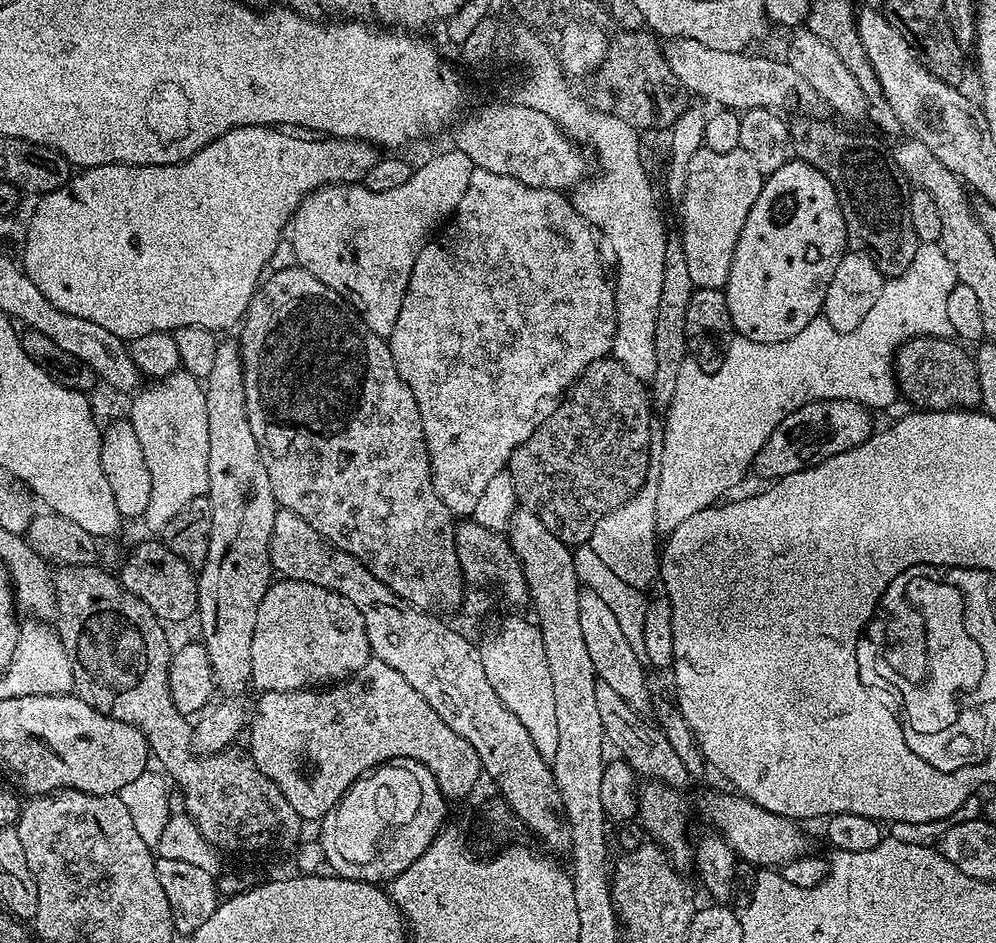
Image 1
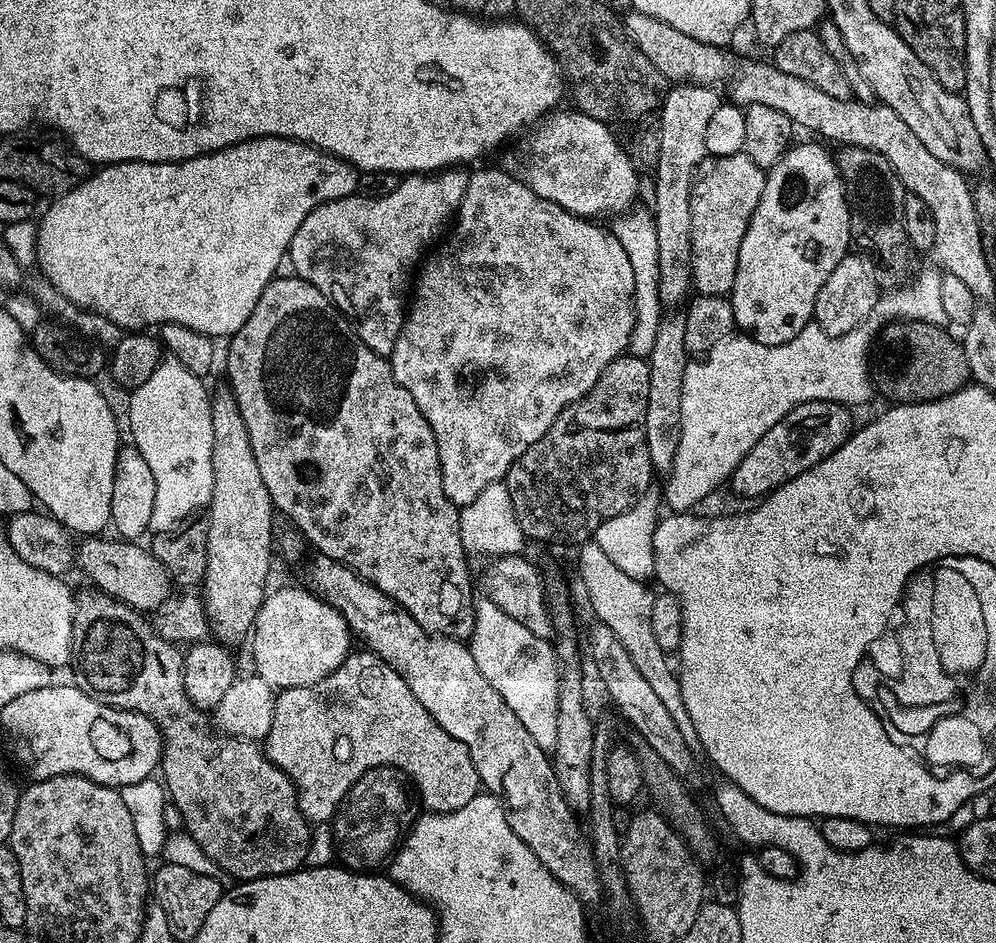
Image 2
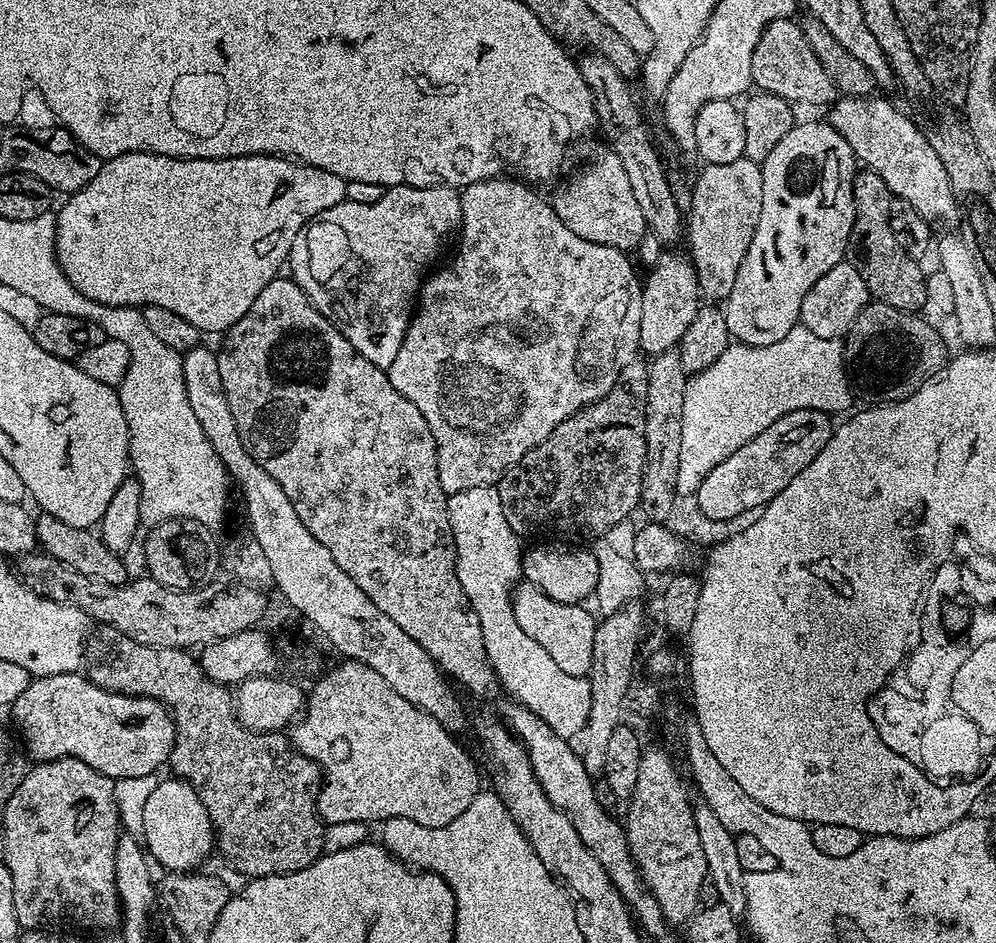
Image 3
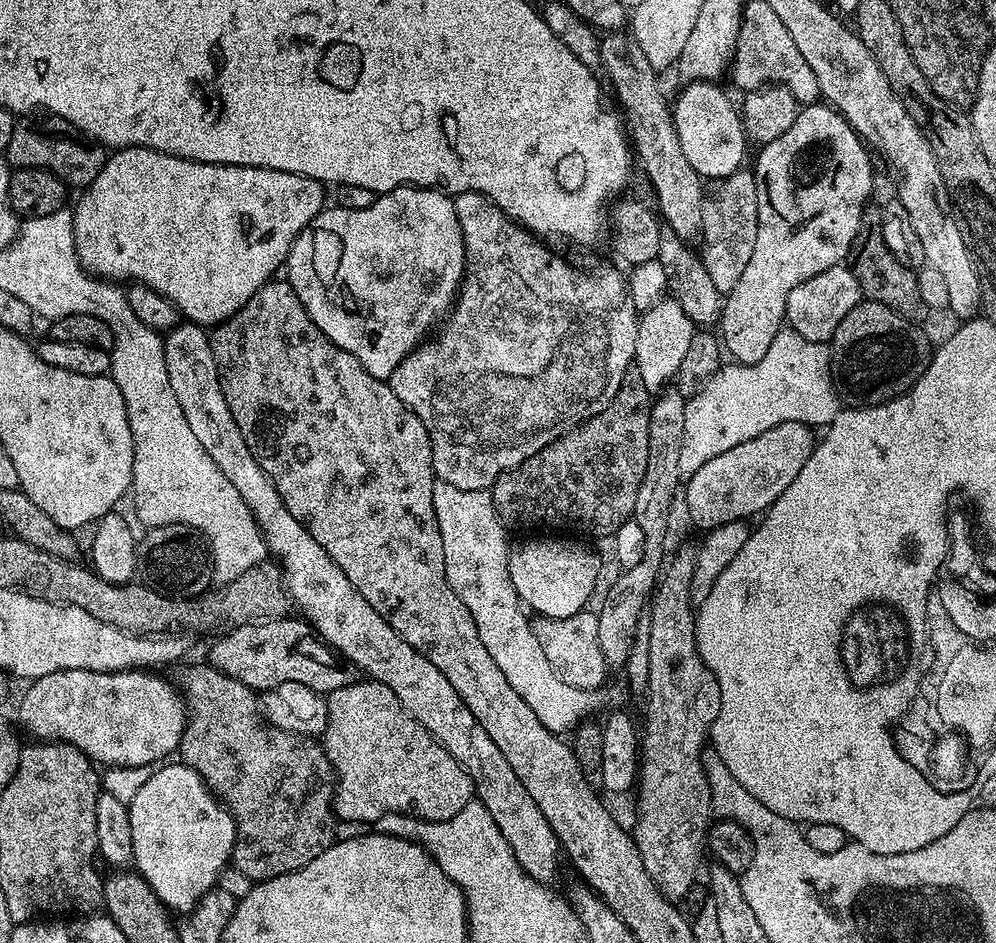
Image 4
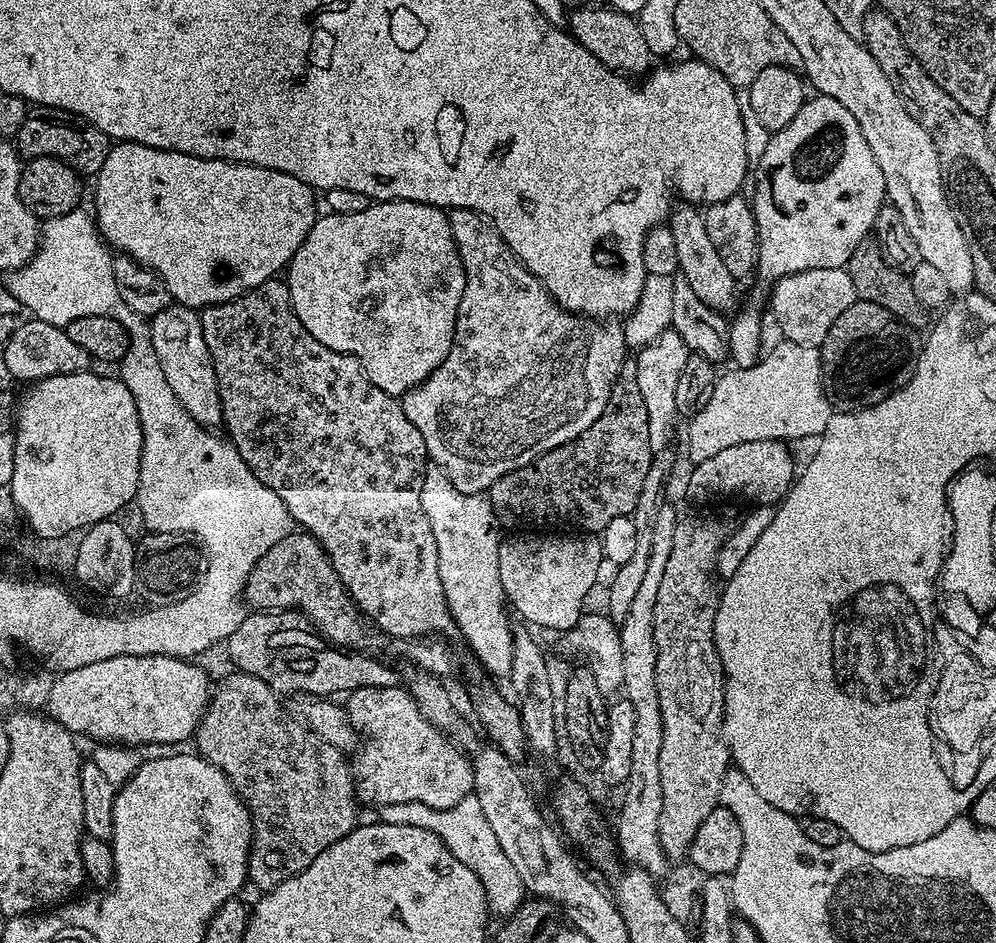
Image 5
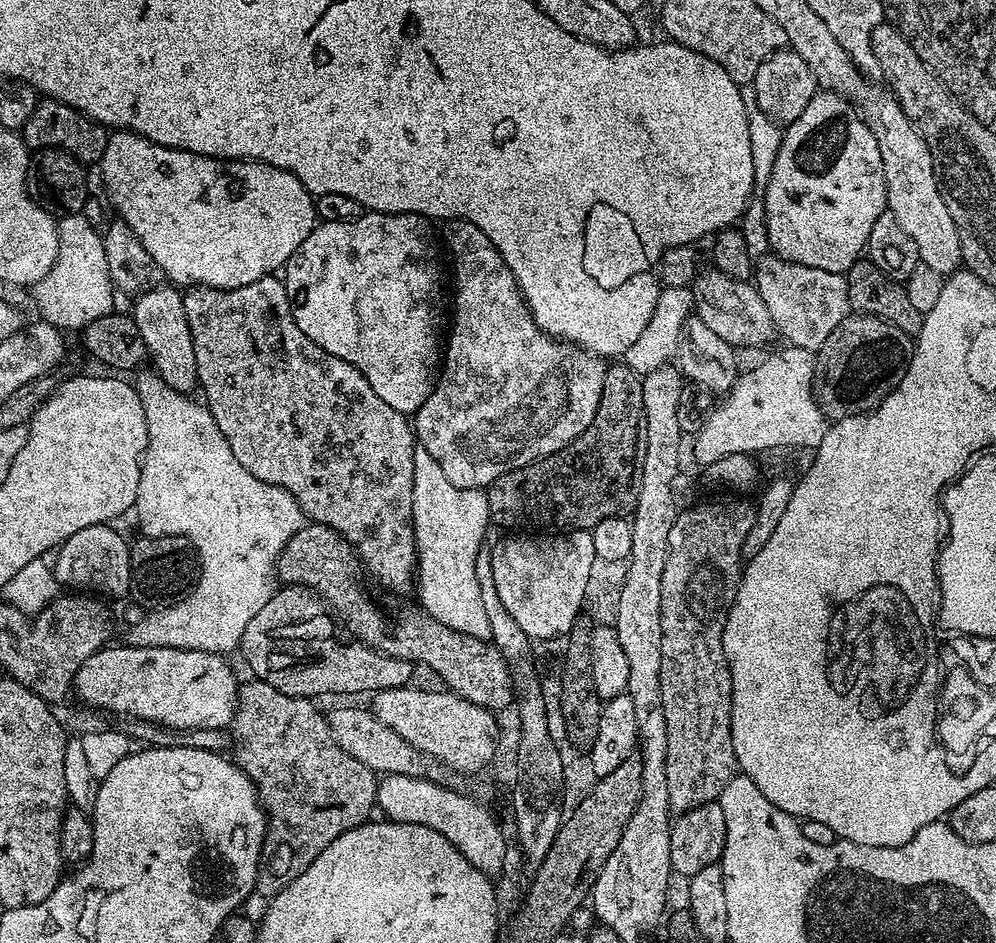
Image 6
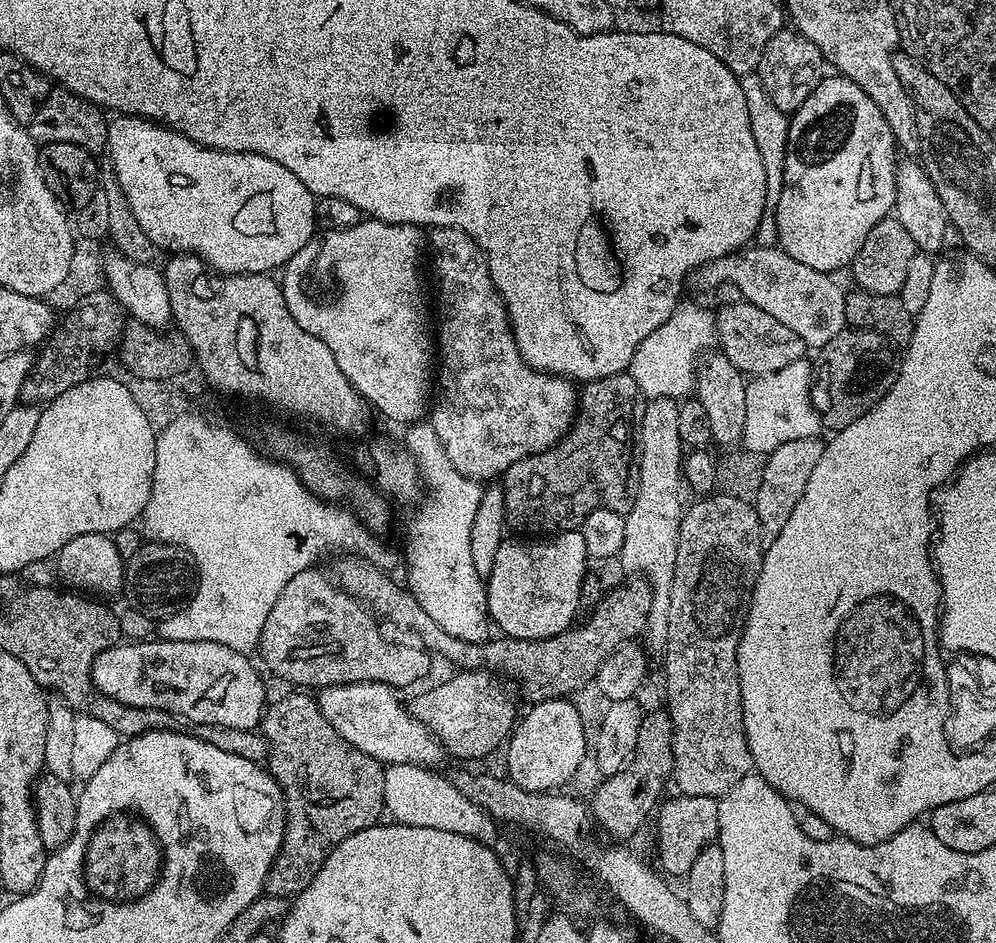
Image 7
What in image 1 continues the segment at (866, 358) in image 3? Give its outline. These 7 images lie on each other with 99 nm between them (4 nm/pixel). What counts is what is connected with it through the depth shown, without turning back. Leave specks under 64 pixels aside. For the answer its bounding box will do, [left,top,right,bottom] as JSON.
[894,336,980,412]

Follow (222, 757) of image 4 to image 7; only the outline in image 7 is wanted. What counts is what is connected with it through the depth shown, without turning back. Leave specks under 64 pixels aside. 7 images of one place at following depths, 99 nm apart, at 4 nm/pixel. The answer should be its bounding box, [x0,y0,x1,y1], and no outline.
[258,690,385,898]

